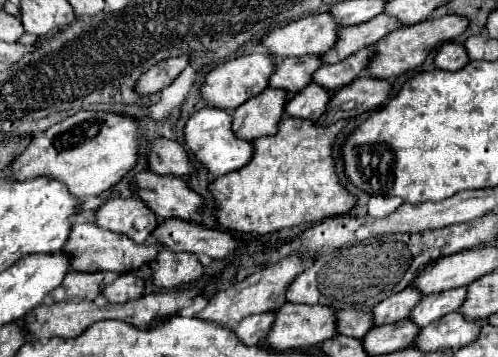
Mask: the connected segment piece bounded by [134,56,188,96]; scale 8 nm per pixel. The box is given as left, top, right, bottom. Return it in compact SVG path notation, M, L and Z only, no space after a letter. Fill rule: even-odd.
M178 56L178 58L168 58L162 60L158 64L154 64L146 74L142 74L142 78L138 80L138 86L134 88L138 96L148 96L148 94L156 94L162 88L170 86L174 82L174 78L188 66L188 58L186 56Z

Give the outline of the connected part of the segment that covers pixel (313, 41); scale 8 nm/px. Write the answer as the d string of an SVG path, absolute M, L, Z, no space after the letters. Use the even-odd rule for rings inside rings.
M326 12L326 14L294 20L284 28L270 30L262 36L260 44L274 58L324 54L334 46L336 32L338 32L338 26Z

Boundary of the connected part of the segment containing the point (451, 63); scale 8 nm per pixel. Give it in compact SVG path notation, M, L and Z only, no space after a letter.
M444 42L436 56L434 56L434 66L440 70L460 70L468 64L468 54L462 44L456 42Z

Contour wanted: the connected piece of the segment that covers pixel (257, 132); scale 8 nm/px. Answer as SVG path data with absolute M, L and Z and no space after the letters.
M266 88L262 94L250 98L234 110L232 130L238 138L254 140L276 132L276 124L284 114L288 94L284 90Z

